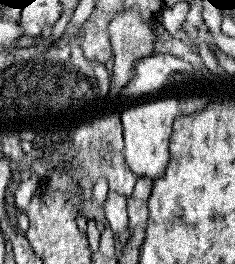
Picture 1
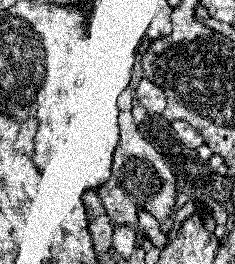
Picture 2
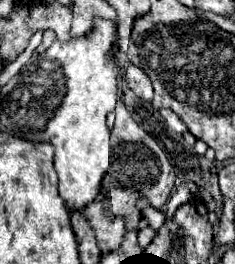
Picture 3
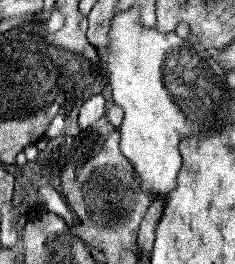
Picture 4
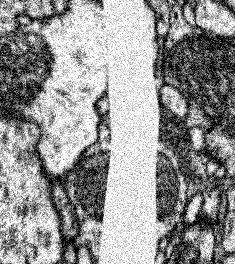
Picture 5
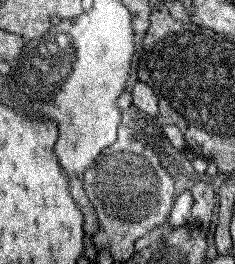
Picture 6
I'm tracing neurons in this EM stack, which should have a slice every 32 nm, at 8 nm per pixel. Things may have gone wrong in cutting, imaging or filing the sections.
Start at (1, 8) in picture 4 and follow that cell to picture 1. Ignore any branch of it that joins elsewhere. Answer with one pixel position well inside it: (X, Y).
(41, 8)

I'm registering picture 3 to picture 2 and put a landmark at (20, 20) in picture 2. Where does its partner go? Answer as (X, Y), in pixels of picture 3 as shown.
(52, 64)

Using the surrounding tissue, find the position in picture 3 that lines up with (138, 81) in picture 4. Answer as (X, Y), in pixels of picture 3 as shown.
(91, 87)

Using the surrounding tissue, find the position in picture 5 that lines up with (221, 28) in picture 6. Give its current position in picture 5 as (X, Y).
(222, 33)

